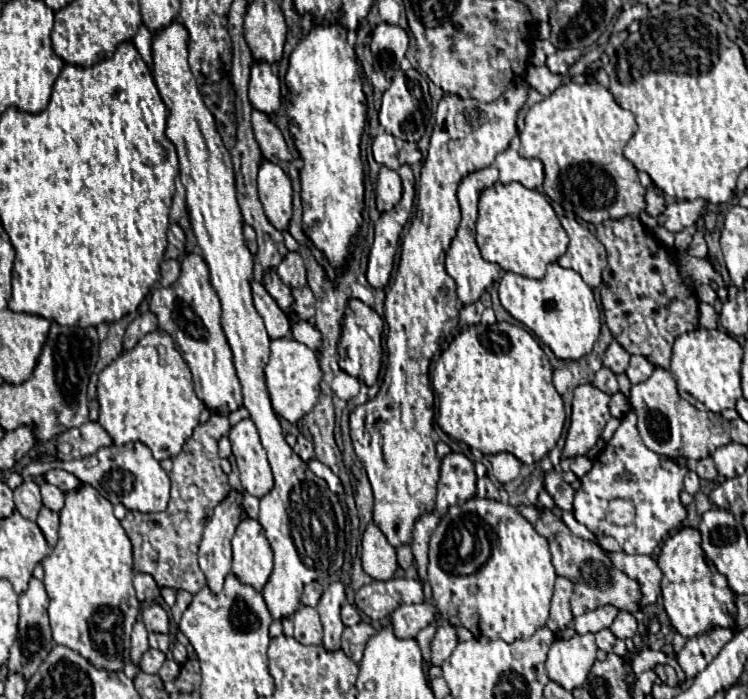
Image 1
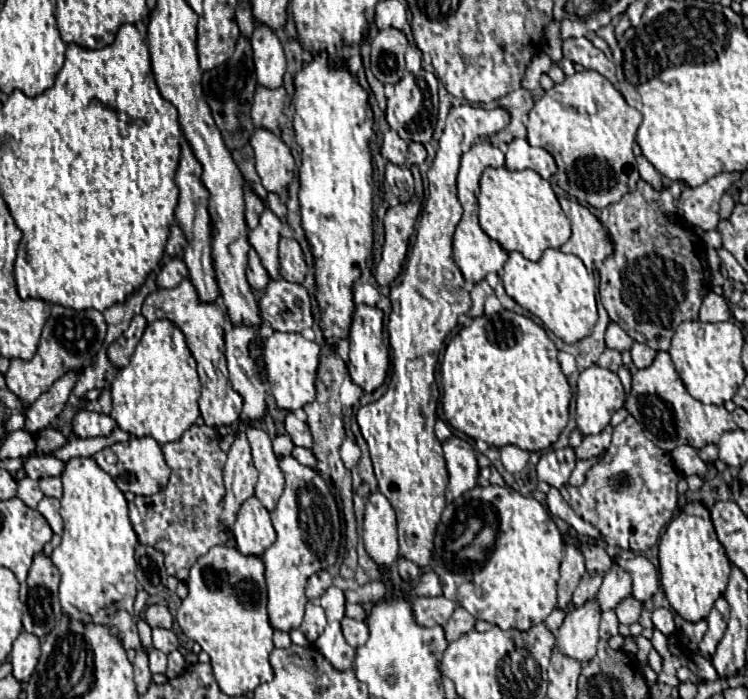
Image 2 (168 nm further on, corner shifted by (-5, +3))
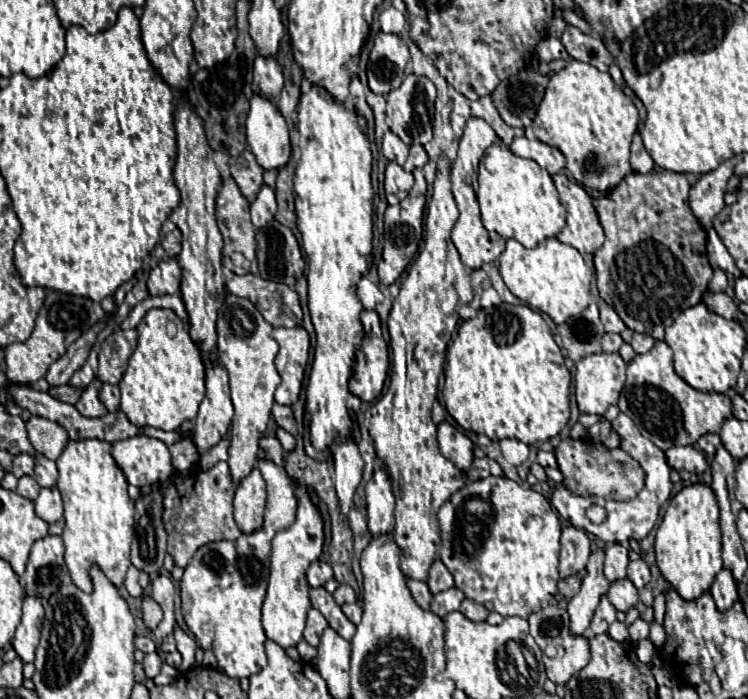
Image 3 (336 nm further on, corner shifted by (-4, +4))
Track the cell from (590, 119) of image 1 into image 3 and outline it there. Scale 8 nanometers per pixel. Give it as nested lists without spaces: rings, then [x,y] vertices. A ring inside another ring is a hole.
[[[570,60],[560,72],[552,74],[546,94],[538,106],[538,112],[532,122],[532,134],[548,144],[556,146],[566,156],[566,170],[572,180],[582,184],[586,190],[598,190],[608,194],[610,188],[616,188],[626,174],[632,172],[630,168],[630,142],[638,126],[638,110],[630,102],[630,98],[614,84],[608,72],[600,72],[594,66],[578,60]]]

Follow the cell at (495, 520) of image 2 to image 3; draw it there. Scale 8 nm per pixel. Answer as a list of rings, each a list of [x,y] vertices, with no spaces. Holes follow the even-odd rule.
[[[488,476],[484,480],[468,482],[458,490],[438,512],[440,520],[440,560],[454,576],[454,586],[464,592],[468,600],[482,604],[488,612],[498,612],[504,618],[520,616],[528,620],[530,614],[540,612],[550,604],[558,592],[558,554],[560,554],[560,520],[550,502],[532,488],[520,486],[504,476]],[[472,500],[480,502],[478,510],[470,510]]]

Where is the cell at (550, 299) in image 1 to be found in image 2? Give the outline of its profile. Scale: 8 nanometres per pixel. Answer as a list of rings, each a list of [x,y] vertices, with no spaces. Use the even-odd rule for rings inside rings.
[[[545,249],[539,261],[529,261],[519,251],[511,251],[501,273],[501,281],[509,297],[513,297],[531,315],[539,317],[541,323],[565,343],[583,339],[595,327],[597,285],[593,273],[585,269],[577,255],[567,255],[559,249]]]

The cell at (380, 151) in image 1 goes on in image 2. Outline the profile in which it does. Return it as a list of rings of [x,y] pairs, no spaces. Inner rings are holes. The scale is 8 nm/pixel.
[[[387,131],[385,137],[383,137],[381,155],[383,155],[385,159],[389,159],[391,163],[403,167],[403,163],[405,163],[405,155],[407,155],[407,143],[405,143],[395,131]]]

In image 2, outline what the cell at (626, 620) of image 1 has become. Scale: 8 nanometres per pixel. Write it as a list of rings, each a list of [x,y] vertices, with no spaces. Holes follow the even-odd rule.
[[[629,595],[629,597],[625,597],[625,599],[615,607],[615,613],[617,613],[617,617],[619,617],[621,623],[631,625],[631,623],[639,621],[641,607],[643,607],[643,605],[641,605],[633,595]]]

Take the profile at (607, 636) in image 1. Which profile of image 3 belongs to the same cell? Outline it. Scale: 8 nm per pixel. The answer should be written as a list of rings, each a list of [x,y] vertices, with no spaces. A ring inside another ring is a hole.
[[[602,596],[600,600],[600,606],[596,608],[594,612],[594,618],[592,618],[592,624],[590,624],[590,630],[588,634],[594,636],[594,634],[602,634],[608,630],[608,626],[616,622],[616,608],[610,604],[610,600],[606,600],[606,596]]]

